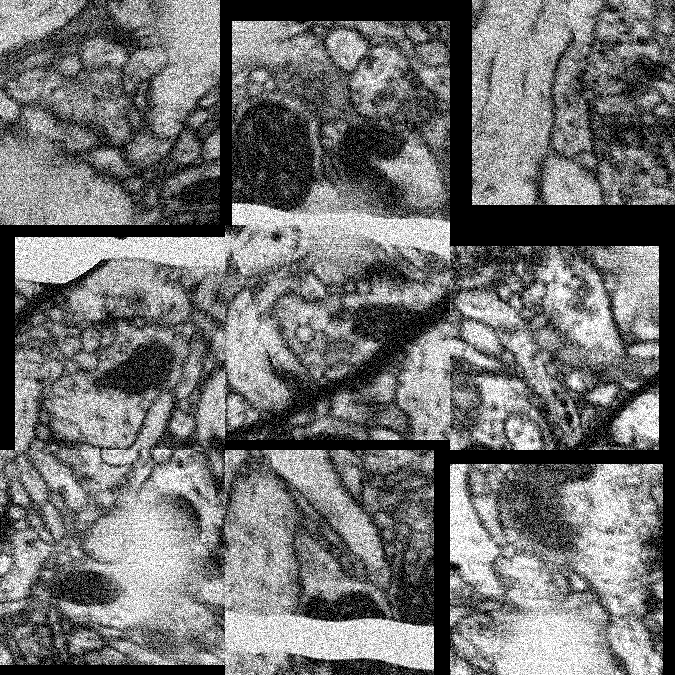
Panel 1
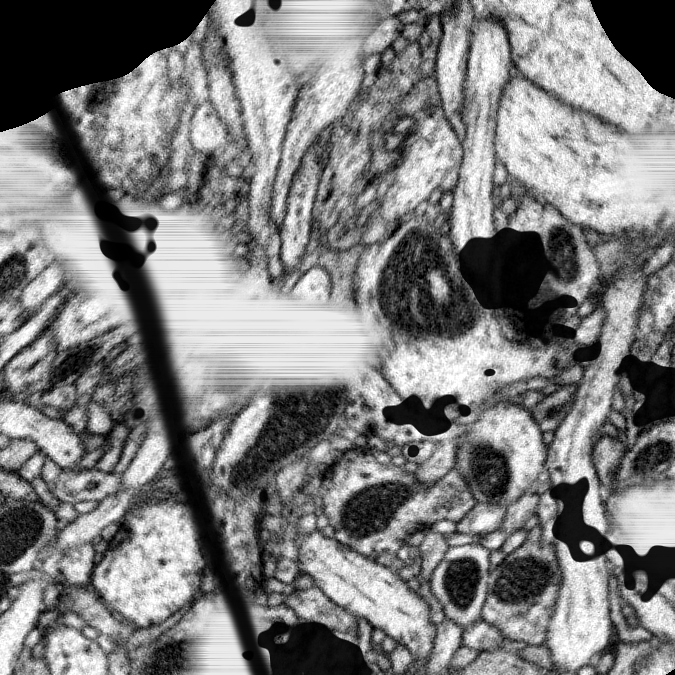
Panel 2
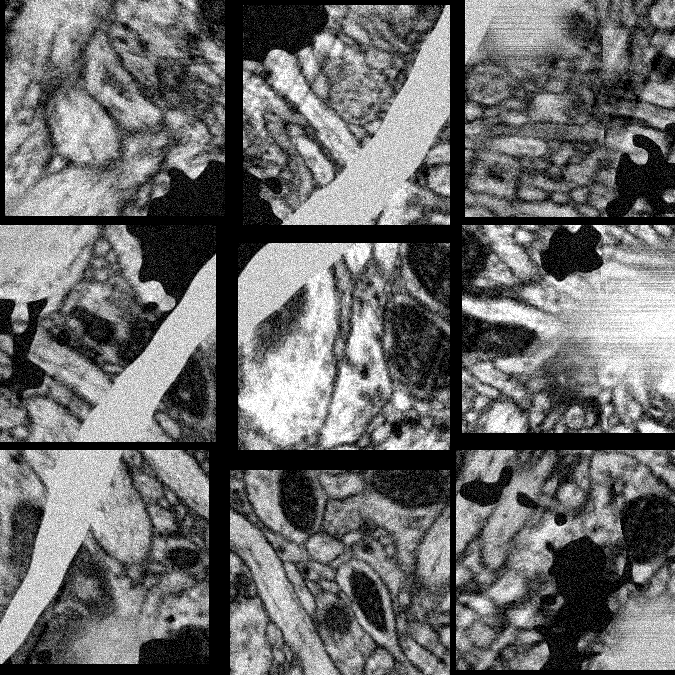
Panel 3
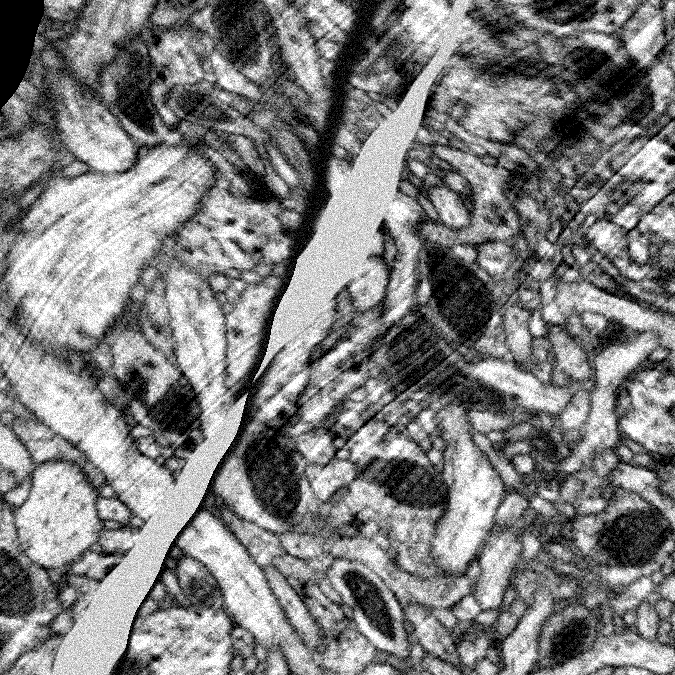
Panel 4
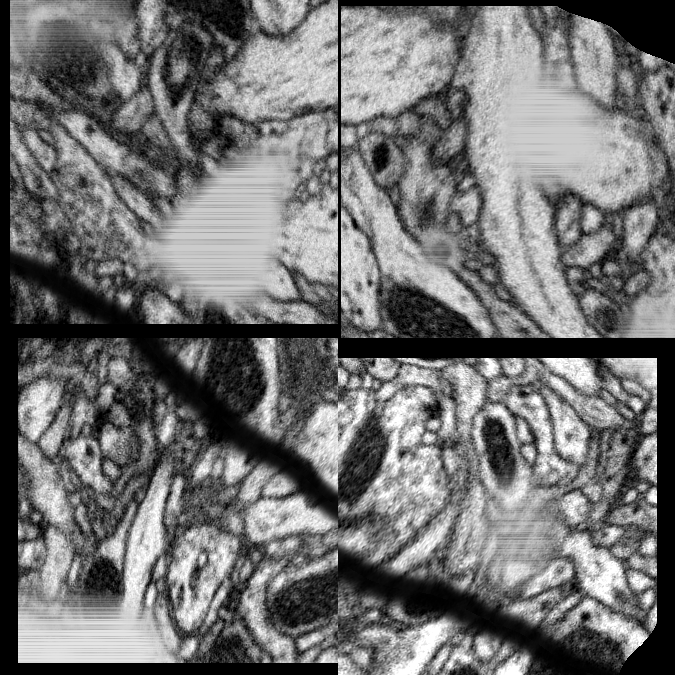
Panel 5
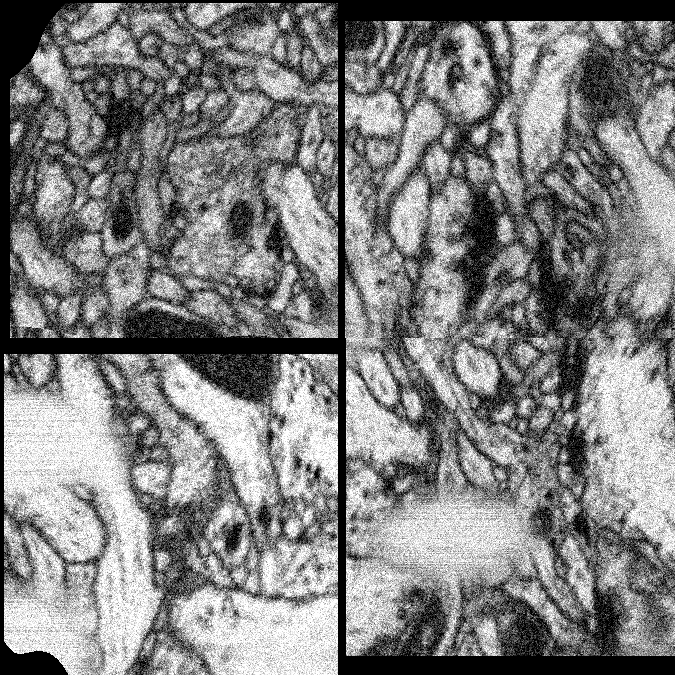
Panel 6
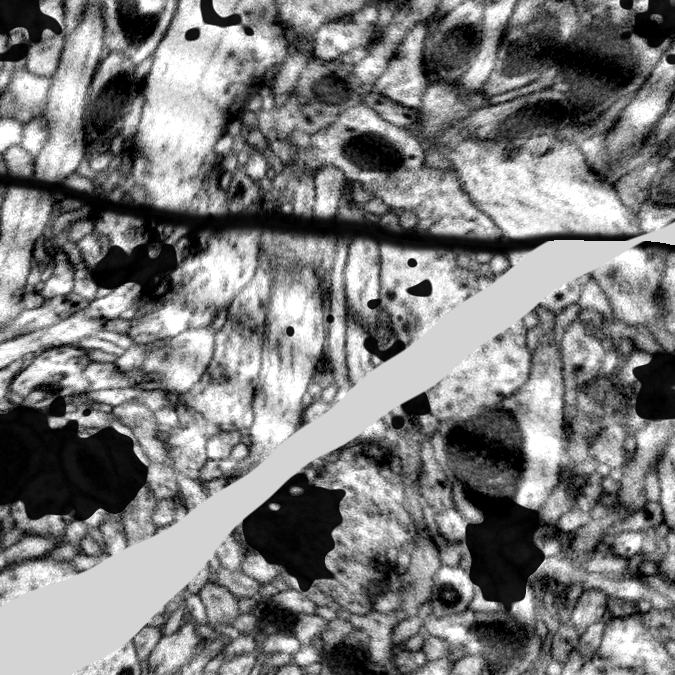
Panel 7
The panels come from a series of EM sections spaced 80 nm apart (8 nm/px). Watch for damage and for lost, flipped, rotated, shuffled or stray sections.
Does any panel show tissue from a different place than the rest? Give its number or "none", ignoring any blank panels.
none

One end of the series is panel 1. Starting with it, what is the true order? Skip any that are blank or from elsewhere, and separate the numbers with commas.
1, 2, 3, 4, 5, 6, 7

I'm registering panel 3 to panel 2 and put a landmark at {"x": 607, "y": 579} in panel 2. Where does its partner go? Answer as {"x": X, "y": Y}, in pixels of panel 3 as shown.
{"x": 294, "y": 664}

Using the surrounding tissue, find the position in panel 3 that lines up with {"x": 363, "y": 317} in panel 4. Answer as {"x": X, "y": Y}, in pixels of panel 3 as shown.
{"x": 362, "y": 303}

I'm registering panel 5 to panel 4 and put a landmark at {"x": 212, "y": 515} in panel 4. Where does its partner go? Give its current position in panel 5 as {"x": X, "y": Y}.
{"x": 504, "y": 293}

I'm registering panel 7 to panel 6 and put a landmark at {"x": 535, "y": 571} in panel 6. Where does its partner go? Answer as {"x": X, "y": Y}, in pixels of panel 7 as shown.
{"x": 381, "y": 79}

